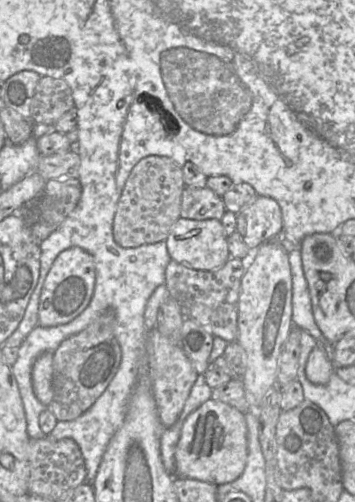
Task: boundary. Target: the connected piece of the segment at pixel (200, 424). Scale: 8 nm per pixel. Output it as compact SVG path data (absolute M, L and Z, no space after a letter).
M209 399L191 412L183 422L174 453L174 477L186 477L214 485L237 479L247 461L245 414L219 400Z

